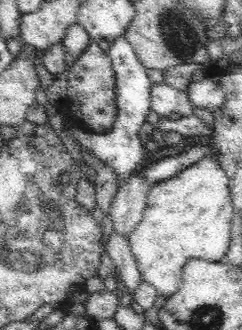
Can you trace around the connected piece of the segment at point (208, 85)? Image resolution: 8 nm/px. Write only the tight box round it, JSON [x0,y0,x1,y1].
[186,78,226,114]

